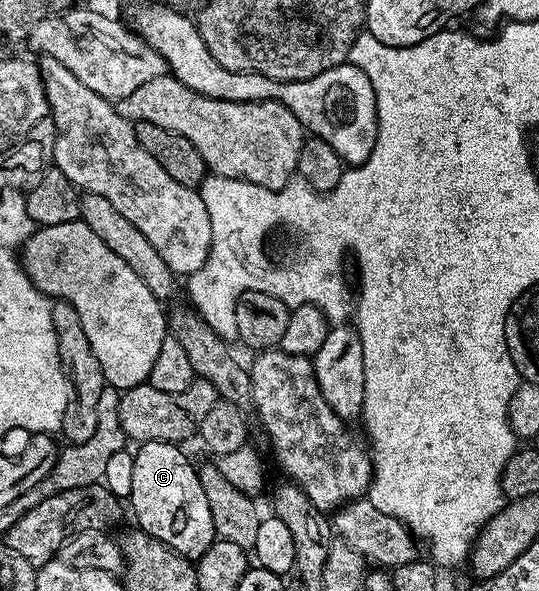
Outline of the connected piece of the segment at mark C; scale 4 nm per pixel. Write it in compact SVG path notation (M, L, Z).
M171 441L143 442L134 453L133 479L127 500L132 503L130 513L136 516L135 524L145 533L183 557L198 559L217 540L216 528L197 466L192 466L191 459L180 449L183 448Z

